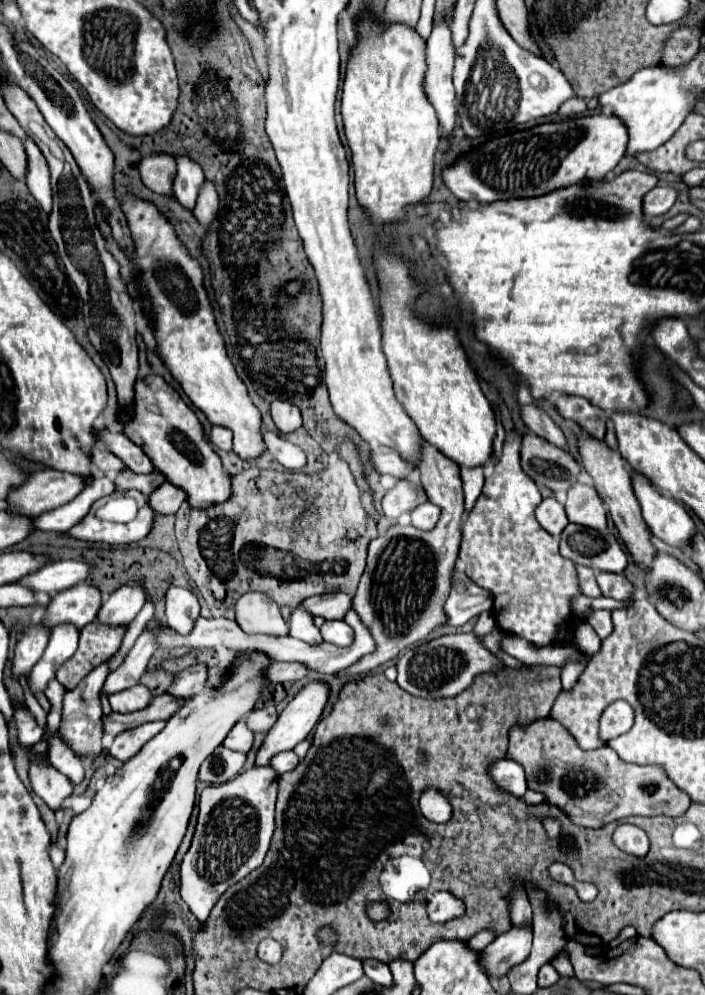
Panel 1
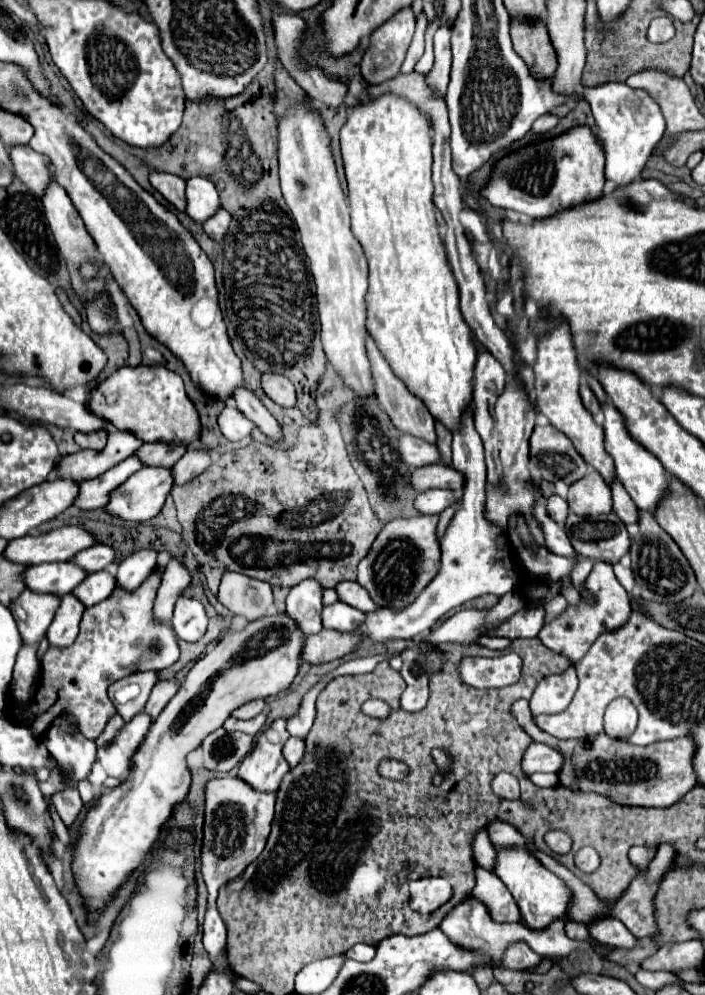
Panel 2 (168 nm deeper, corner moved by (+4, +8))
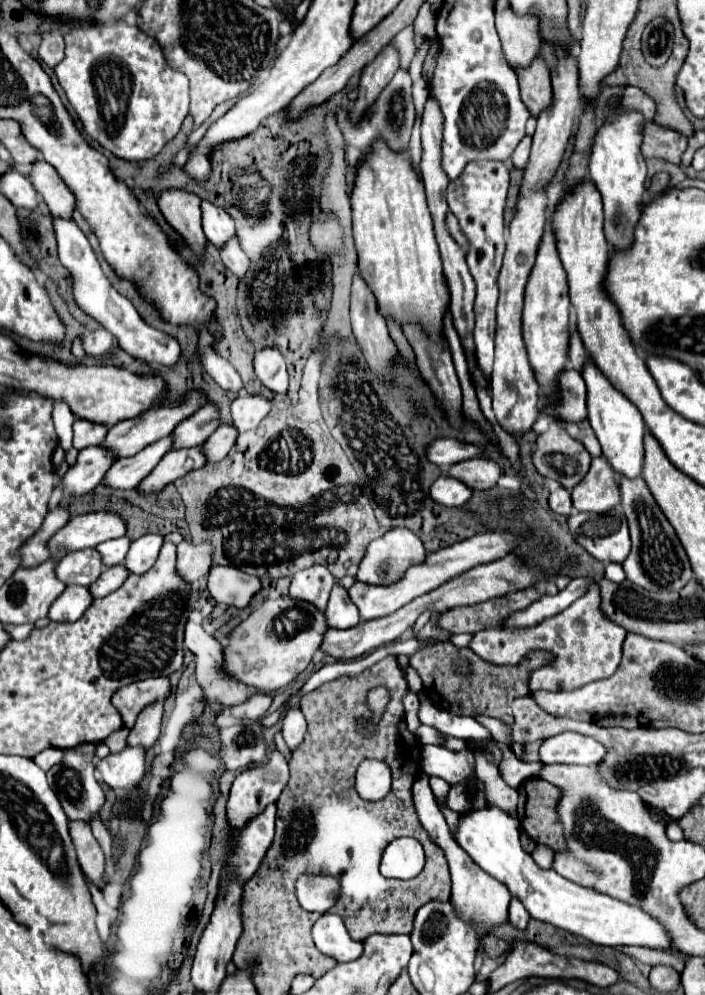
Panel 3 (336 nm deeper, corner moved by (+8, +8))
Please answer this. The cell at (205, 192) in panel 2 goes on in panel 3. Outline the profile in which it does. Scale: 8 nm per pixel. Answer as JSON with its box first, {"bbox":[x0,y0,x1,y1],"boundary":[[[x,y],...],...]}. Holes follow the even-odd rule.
{"bbox":[202,200,236,250],"boundary":[[[202,200],[202,226],[208,240],[218,250],[224,248],[230,238],[236,236],[236,226],[234,226],[234,220],[228,216],[228,212],[210,204],[208,200]]]}

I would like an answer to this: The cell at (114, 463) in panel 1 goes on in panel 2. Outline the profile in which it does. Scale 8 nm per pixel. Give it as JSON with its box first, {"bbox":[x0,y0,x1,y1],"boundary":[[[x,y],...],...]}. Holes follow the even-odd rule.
{"bbox":[74,432,106,450],"boundary":[[[92,432],[92,434],[74,434],[74,440],[80,448],[90,448],[90,450],[102,450],[106,446],[106,432]]]}

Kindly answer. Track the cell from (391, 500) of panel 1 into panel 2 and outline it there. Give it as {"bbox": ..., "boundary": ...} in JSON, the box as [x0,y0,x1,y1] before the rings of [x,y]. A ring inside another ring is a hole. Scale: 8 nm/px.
{"bbox":[410,464,462,492],"boundary":[[[428,464],[422,468],[414,468],[410,472],[410,486],[416,492],[426,492],[434,488],[448,488],[454,492],[462,492],[462,474],[444,464]]]}

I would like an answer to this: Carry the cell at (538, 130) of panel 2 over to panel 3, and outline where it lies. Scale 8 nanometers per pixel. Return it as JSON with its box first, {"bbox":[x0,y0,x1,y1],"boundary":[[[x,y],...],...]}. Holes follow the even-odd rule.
{"bbox":[510,136,532,170],"boundary":[[[524,136],[524,138],[522,138],[522,142],[518,144],[518,148],[514,150],[512,158],[510,158],[510,162],[512,162],[512,166],[514,166],[514,168],[522,170],[522,168],[526,166],[528,156],[530,156],[530,146],[532,146],[532,138],[530,138],[530,136]]]}

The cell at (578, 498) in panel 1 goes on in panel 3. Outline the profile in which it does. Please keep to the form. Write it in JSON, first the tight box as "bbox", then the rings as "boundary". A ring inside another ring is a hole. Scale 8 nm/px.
{"bbox":[572,456,620,512],"boundary":[[[604,456],[592,458],[592,466],[584,480],[572,490],[574,508],[580,512],[608,512],[620,502],[616,472]]]}

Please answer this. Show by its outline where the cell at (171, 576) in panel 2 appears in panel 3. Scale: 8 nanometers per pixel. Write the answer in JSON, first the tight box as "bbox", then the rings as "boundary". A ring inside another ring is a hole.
{"bbox":[178,540,212,580],"boundary":[[[204,540],[200,544],[192,542],[180,542],[178,544],[178,572],[184,580],[198,580],[200,576],[206,576],[210,570],[212,560],[212,542]]]}

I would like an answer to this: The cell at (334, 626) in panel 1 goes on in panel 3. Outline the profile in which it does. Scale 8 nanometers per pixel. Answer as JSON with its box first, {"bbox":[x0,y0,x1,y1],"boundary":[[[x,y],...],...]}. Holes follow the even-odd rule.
{"bbox":[326,584,360,628],"boundary":[[[334,584],[328,606],[326,606],[326,618],[328,626],[332,628],[352,628],[354,624],[360,622],[358,608],[348,596],[348,590],[342,588],[340,584]]]}

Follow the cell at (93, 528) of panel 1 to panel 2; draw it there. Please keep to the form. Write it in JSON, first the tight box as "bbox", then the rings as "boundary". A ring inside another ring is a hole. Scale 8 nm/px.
{"bbox":[104,468,170,524],"boundary":[[[142,468],[130,476],[130,502],[114,492],[104,510],[112,518],[144,524],[162,510],[170,488],[170,468]]]}

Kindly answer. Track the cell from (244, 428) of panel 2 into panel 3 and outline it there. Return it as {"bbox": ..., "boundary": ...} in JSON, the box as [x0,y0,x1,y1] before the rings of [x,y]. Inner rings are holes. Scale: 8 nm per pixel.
{"bbox":[232,394,272,432],"boundary":[[[262,394],[238,396],[232,402],[232,422],[240,432],[254,430],[272,410],[272,400]]]}

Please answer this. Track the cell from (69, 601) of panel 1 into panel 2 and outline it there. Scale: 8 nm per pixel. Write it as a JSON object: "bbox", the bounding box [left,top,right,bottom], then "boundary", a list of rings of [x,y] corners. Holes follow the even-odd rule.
{"bbox":[72,570,116,608],"boundary":[[[100,570],[100,572],[88,574],[88,576],[72,590],[72,594],[88,608],[88,606],[94,606],[94,604],[106,600],[106,598],[112,594],[114,588],[116,588],[114,576],[112,576],[108,570]]]}

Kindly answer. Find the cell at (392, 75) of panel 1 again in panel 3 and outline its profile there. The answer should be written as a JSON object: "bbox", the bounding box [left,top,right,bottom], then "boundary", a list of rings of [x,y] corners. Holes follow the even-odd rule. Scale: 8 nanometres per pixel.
{"bbox":[350,148,450,332],"boundary":[[[378,148],[374,156],[366,156],[362,168],[358,168],[356,172],[356,186],[350,204],[354,242],[358,250],[358,268],[362,278],[370,282],[370,288],[378,298],[382,314],[392,314],[398,324],[418,322],[426,332],[442,332],[442,318],[450,302],[450,294],[442,274],[442,260],[434,238],[434,226],[426,204],[426,192],[408,156],[394,156],[392,152],[386,152],[386,148]]]}

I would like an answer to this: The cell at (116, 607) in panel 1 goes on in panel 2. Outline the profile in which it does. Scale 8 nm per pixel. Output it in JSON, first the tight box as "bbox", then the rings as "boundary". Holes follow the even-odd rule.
{"bbox":[116,550,156,592],"boundary":[[[138,550],[134,554],[130,554],[116,570],[116,586],[126,590],[126,592],[134,592],[138,590],[138,586],[142,586],[142,582],[146,580],[146,576],[150,576],[150,572],[156,568],[156,552],[154,550]]]}

